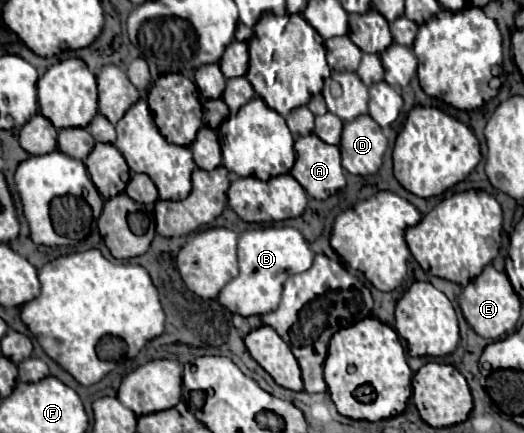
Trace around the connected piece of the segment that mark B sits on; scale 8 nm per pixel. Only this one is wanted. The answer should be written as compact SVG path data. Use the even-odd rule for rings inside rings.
M268 226L268 228L256 228L246 230L238 236L238 264L240 274L232 278L222 292L218 294L218 302L228 308L232 314L240 316L260 316L276 310L280 304L282 284L290 274L304 272L312 266L314 254L308 248L304 236L290 226Z

